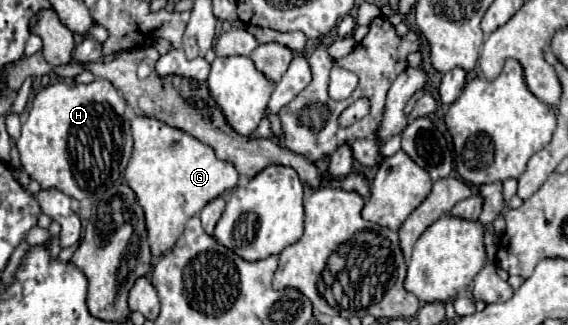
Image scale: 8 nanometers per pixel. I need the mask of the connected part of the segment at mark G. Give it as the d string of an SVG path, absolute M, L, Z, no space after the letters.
M135 116L131 130L135 146L125 170L125 180L145 210L151 252L153 256L161 256L173 248L191 216L213 198L237 186L239 174L229 162L217 160L209 146L155 118Z

